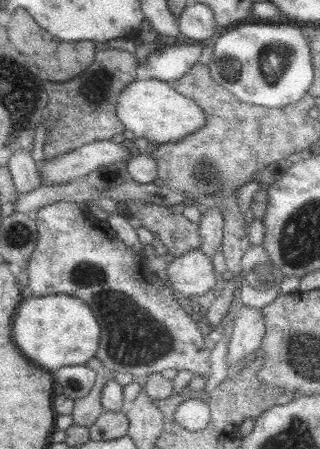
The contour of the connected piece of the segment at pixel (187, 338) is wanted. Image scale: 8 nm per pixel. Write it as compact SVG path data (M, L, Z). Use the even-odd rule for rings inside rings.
M55 202L38 210L36 225L39 231L37 246L31 255L28 270L28 287L32 296L67 294L89 304L101 326L101 340L97 358L103 366L116 372L129 372L136 379L160 373L167 368L191 370L195 376L207 380L211 374L211 350L205 344L191 311L182 308L175 298L172 286L165 284L146 264L144 256L137 256L113 234L113 230L98 227L100 220L77 202Z

